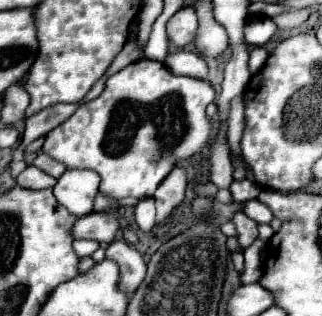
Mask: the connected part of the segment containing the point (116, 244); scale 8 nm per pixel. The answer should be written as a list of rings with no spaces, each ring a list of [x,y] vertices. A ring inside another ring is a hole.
[[[114,240],[106,248],[106,258],[114,260],[120,266],[118,288],[122,288],[122,292],[132,296],[146,276],[146,262],[140,256],[140,252],[126,240]]]

